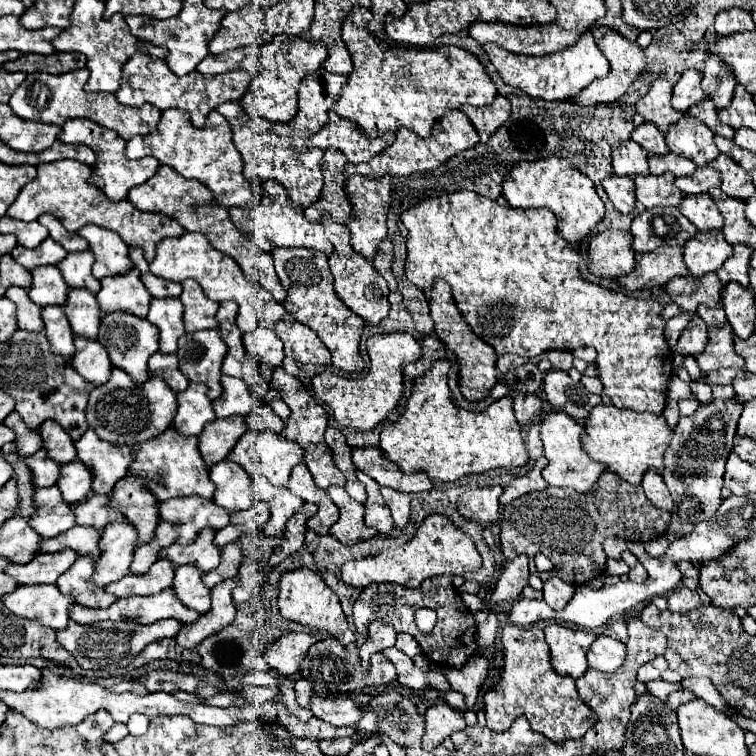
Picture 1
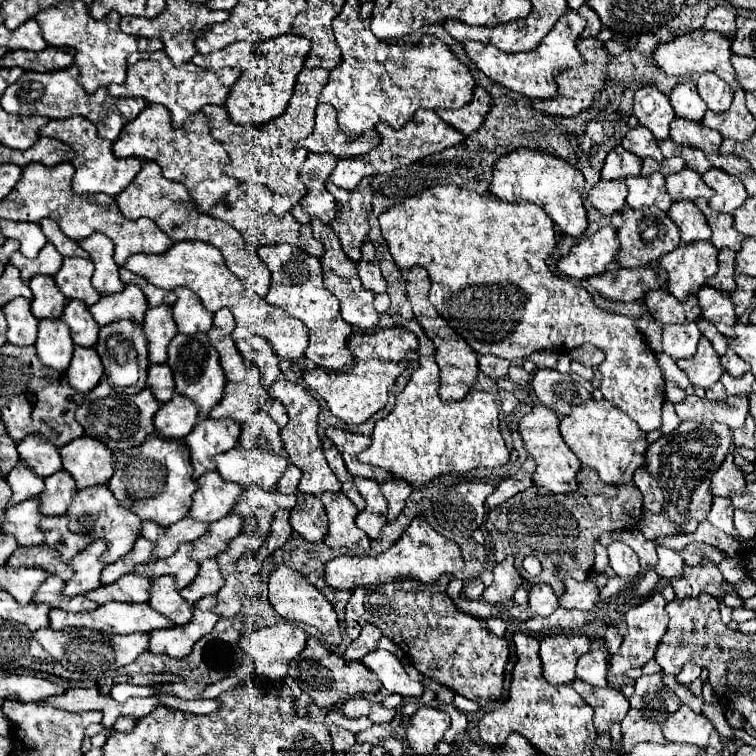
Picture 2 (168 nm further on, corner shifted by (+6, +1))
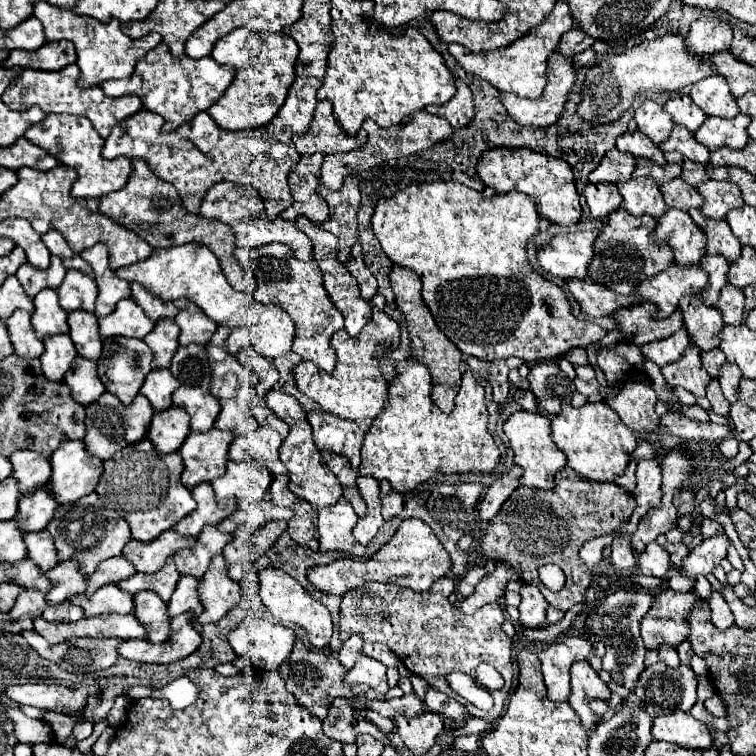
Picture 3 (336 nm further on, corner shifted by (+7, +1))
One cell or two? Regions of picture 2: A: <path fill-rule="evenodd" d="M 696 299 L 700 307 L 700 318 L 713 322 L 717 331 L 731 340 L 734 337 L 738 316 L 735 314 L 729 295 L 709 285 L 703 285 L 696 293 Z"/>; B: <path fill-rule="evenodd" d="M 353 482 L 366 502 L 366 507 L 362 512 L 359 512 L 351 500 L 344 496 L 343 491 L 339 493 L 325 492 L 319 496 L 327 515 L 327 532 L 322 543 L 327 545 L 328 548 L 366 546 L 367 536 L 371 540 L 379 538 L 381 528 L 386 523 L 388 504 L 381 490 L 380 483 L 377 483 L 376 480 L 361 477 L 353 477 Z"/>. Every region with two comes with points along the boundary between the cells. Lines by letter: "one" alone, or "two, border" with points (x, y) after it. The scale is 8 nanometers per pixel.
A: one
B: two, border (358, 511), (354, 523), (367, 535)

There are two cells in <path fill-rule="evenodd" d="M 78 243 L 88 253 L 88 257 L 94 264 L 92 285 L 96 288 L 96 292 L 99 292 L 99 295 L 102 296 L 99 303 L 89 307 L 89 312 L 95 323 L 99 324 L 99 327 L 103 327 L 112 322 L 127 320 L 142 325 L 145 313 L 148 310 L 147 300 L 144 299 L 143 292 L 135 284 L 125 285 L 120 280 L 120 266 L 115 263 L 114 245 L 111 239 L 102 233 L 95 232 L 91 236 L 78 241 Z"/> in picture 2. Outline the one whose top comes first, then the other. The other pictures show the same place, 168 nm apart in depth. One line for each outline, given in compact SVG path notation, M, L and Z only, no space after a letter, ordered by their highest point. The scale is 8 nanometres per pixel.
M95 232L78 243L94 264L92 285L96 292L101 296L107 296L118 295L118 292L123 291L126 285L120 280L120 266L115 263L111 239Z
M127 284L118 295L102 296L99 303L89 307L89 312L99 327L120 320L142 325L147 310L147 300L135 284Z

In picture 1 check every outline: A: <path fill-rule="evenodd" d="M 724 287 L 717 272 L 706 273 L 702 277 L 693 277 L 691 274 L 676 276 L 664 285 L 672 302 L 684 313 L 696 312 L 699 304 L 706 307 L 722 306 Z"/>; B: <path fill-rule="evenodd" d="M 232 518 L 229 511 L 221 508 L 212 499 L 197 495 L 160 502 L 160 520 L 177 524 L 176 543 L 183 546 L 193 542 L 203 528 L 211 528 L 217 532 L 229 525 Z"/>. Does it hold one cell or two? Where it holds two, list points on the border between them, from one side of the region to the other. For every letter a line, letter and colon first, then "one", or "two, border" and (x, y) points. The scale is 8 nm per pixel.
A: one
B: one

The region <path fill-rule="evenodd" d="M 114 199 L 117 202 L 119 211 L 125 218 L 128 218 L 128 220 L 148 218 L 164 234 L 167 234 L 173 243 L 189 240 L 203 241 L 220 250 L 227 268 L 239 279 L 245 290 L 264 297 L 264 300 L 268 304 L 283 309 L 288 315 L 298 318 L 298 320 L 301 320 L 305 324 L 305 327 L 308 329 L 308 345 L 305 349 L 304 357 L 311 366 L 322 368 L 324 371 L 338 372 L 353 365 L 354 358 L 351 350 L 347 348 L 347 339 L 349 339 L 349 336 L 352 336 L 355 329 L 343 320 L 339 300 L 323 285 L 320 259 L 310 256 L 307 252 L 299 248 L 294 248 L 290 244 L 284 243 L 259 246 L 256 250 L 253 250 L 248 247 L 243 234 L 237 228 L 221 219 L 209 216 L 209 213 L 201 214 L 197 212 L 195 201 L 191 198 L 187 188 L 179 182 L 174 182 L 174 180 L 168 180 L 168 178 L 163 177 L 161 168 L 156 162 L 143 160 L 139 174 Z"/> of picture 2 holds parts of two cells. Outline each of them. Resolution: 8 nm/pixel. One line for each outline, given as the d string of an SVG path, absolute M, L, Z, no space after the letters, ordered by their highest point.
M143 160L139 174L114 199L119 211L125 218L128 218L128 220L148 218L164 234L167 234L173 243L195 240L215 246L221 251L229 271L239 279L245 290L262 297L267 295L271 273L268 272L267 266L259 256L256 256L256 251L248 247L243 234L231 224L209 216L209 213L201 214L197 212L195 201L191 198L187 188L179 182L163 177L161 168L156 162Z
M284 243L259 246L255 251L271 273L264 300L298 318L308 329L308 345L304 352L307 363L324 371L336 372L353 365L354 358L347 348L347 339L355 329L343 320L339 300L323 285L320 259Z

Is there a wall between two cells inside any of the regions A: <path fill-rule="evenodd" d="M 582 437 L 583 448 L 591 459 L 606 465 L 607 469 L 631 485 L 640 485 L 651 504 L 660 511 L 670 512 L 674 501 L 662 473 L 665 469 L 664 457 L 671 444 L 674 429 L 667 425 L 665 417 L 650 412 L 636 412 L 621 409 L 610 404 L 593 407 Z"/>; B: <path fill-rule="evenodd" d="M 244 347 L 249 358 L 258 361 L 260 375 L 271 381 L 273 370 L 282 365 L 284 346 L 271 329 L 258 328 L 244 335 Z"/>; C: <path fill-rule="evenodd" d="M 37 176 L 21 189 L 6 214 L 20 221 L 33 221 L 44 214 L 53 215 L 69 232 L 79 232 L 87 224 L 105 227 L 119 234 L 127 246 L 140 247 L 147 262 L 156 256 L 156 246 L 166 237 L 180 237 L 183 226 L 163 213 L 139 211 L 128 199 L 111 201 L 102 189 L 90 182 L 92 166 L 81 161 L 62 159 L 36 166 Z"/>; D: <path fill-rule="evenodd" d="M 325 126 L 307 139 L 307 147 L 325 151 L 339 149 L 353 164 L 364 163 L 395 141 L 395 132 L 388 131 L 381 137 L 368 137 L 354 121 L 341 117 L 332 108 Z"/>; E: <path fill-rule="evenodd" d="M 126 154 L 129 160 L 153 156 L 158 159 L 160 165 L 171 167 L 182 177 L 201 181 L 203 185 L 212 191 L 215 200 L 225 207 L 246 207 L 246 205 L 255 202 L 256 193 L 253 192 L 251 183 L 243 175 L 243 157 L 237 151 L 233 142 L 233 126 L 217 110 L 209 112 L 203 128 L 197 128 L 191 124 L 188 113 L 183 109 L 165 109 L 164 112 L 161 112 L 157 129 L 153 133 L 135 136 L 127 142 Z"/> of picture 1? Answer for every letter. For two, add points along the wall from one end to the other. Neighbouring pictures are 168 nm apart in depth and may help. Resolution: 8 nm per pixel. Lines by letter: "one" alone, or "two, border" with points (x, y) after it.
A: two, border (661, 474), (652, 467), (642, 476), (640, 483)
B: one
C: one
D: one
E: one

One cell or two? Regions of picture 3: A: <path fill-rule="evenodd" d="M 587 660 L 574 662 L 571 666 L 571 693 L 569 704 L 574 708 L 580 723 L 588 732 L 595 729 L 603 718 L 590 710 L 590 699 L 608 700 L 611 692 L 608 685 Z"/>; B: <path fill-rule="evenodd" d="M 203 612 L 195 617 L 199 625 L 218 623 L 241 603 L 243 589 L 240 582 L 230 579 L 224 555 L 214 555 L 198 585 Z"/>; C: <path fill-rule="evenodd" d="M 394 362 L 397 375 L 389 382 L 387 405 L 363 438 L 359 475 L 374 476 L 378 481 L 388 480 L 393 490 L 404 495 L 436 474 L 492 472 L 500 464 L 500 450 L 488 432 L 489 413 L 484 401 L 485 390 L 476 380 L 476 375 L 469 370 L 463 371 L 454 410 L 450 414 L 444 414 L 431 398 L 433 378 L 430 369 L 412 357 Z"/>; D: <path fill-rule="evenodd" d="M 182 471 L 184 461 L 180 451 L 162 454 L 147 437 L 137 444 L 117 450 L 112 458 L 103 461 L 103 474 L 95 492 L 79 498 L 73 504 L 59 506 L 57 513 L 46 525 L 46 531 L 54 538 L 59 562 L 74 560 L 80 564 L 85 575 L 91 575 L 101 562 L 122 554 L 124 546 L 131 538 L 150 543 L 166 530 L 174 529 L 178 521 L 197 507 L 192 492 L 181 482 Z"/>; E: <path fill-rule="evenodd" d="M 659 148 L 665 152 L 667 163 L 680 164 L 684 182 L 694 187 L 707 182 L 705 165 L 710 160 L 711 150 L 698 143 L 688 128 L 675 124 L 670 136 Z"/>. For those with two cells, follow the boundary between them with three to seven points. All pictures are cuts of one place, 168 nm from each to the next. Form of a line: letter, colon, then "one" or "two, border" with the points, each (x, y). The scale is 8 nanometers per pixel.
A: one
B: one
C: one
D: two, border (95, 490), (101, 501), (107, 507), (115, 510), (126, 521), (132, 537)
E: two, border (665, 153), (675, 150), (694, 162), (704, 165)

